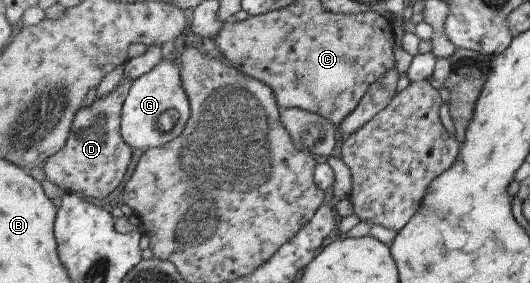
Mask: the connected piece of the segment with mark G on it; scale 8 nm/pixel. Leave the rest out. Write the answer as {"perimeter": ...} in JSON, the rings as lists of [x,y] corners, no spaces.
{"perimeter":[[[167,50],[147,73],[134,81],[126,97],[122,111],[122,132],[128,146],[146,151],[152,147],[162,146],[178,138],[192,116],[191,98],[188,96],[184,82],[181,80],[179,66],[174,59],[164,59]]]}

